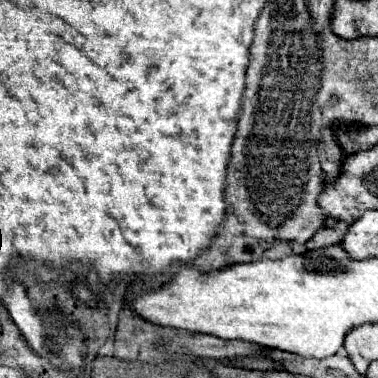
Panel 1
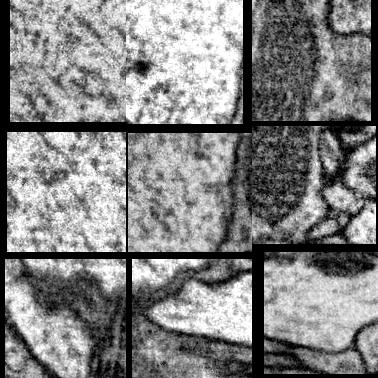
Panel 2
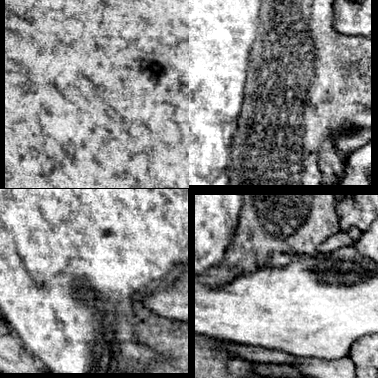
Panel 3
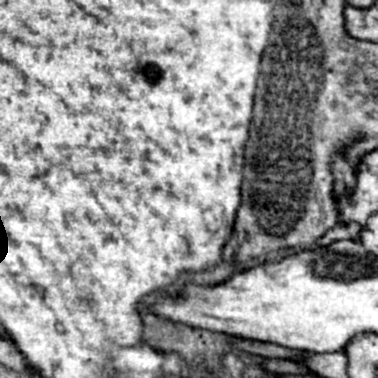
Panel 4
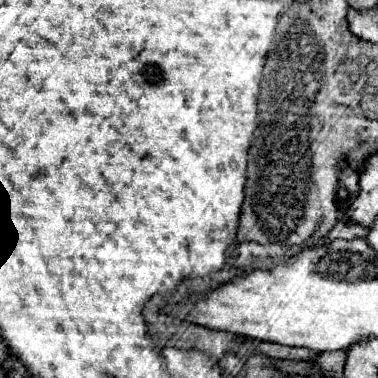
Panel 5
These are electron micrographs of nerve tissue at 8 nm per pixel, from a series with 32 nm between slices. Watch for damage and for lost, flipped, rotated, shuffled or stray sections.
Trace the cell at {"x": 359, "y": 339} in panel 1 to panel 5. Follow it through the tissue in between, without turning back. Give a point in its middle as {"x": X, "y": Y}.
{"x": 364, "y": 359}

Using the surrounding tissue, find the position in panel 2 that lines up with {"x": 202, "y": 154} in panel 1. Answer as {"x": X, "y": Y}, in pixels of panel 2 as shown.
{"x": 203, "y": 161}

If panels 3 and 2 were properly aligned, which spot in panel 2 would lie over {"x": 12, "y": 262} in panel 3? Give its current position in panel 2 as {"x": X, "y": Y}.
{"x": 19, "y": 275}

